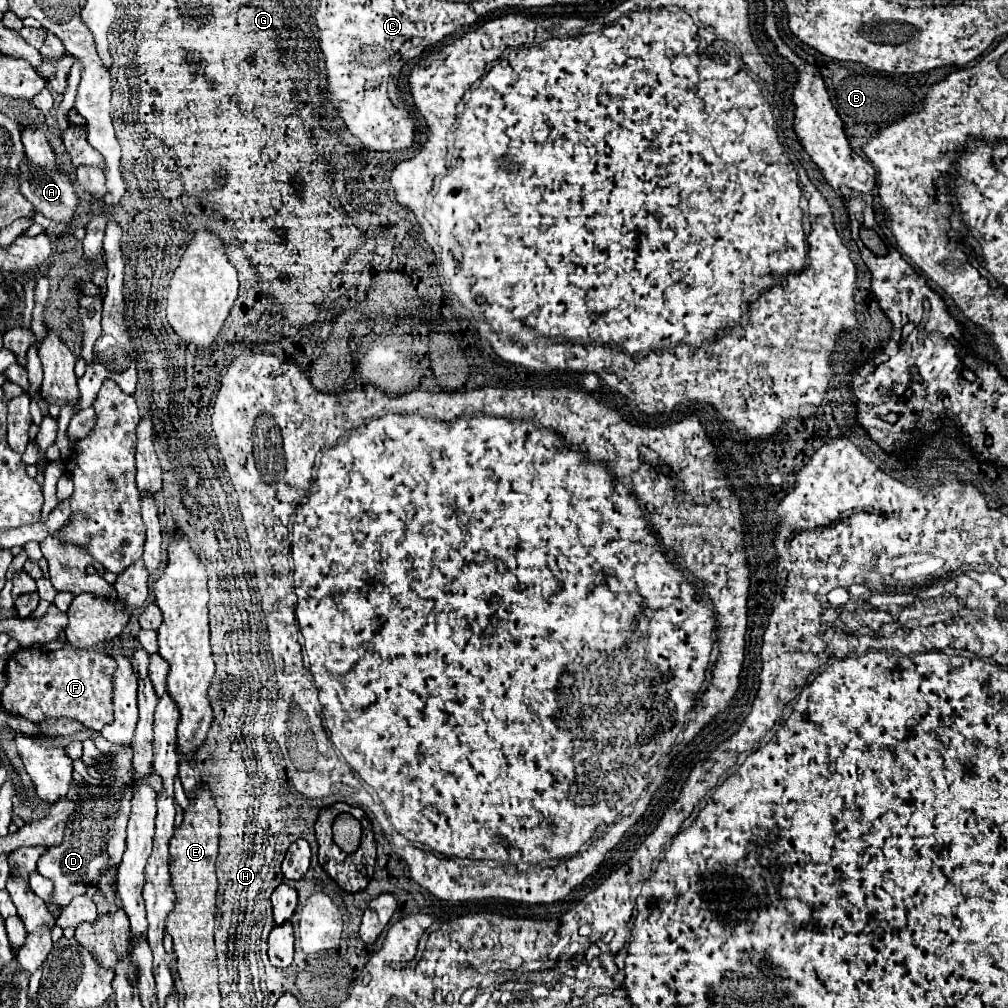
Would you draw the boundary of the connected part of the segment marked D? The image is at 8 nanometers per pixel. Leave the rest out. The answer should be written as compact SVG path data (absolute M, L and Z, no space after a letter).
M84 741L82 761L86 767L98 769L100 781L102 781L100 785L106 787L108 793L102 793L102 795L82 793L66 825L64 841L56 847L46 847L46 851L38 859L38 873L42 877L48 877L54 883L54 893L50 901L46 901L48 911L52 913L54 919L58 919L60 909L66 907L76 895L84 895L88 887L96 885L100 875L110 867L110 863L118 865L126 849L126 823L130 817L132 791L124 787L134 783L130 747L124 745L118 753L102 753L96 749L92 741Z

